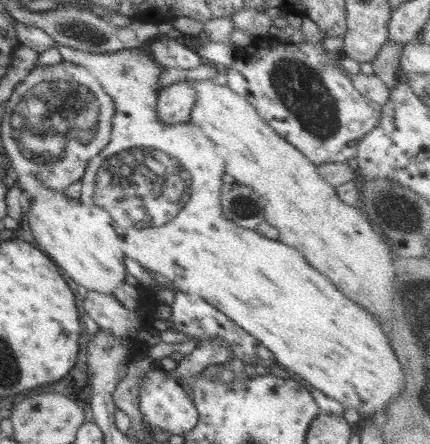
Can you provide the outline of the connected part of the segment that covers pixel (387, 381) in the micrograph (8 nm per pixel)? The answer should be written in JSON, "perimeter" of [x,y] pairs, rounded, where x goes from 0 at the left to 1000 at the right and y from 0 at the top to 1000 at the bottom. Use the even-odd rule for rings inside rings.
{"perimeter":[[[135,101],[135,117],[147,140],[158,137],[160,142],[186,146],[221,171],[244,209],[267,232],[267,264],[256,295],[256,318],[226,351],[219,351],[205,365],[195,394],[186,403],[188,421],[193,421],[188,423],[186,457],[202,466],[207,464],[207,477],[214,477],[221,486],[235,486],[235,491],[249,486],[249,477],[242,477],[235,466],[256,480],[270,502],[267,509],[274,514],[277,529],[286,536],[281,563],[288,568],[288,577],[319,586],[340,608],[391,626],[400,635],[405,655],[433,658],[481,676],[486,685],[493,685],[505,698],[523,705],[523,712],[542,721],[551,736],[591,757],[612,779],[619,779],[637,797],[644,820],[660,824],[658,829],[665,829],[672,838],[693,842],[737,878],[747,878],[756,892],[791,905],[798,917],[823,919],[840,937],[863,937],[891,919],[900,921],[900,910],[914,905],[935,885],[944,858],[935,820],[921,802],[923,791],[916,773],[905,764],[881,725],[867,721],[860,703],[853,703],[840,687],[802,667],[772,637],[772,631],[765,631],[756,619],[728,604],[709,586],[700,568],[656,545],[630,541],[602,527],[593,516],[565,514],[523,491],[509,448],[509,430],[514,430],[514,421],[521,414],[514,403],[526,390],[523,358],[509,351],[502,324],[453,279],[444,279],[437,273],[435,277],[412,279],[412,284],[393,284],[370,275],[370,266],[365,266],[365,200],[370,200],[370,173],[374,173],[381,153],[363,142],[344,113],[340,108],[305,108],[249,122],[214,122],[151,101]]]}

